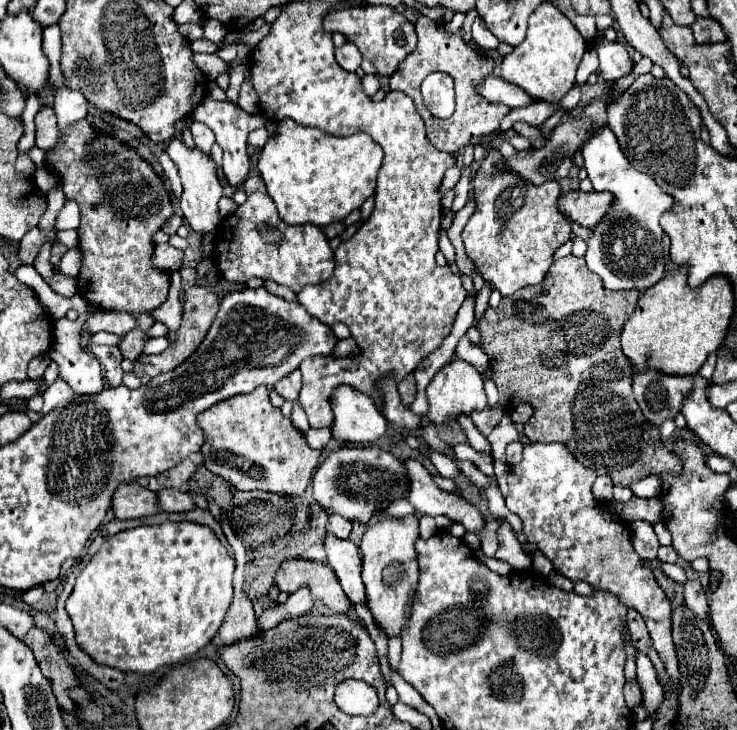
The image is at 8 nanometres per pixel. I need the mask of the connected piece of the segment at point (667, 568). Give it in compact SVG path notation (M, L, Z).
M666 563L666 565L662 565L662 569L664 569L664 573L666 573L670 579L674 579L674 581L678 581L678 583L684 583L684 581L686 581L686 573L684 573L684 569L682 569L680 565L670 565L670 563Z

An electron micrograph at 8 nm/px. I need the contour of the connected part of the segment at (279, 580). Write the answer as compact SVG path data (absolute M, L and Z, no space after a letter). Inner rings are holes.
M302 557L286 559L280 563L278 573L274 575L274 583L284 593L292 593L300 585L308 585L314 601L324 603L334 613L346 613L352 605L344 595L332 567L322 561L310 561Z

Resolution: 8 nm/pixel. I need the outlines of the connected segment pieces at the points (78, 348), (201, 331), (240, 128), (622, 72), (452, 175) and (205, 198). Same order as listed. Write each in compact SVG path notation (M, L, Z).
M80 315L76 321L70 319L58 319L52 323L52 347L48 351L50 359L58 363L60 367L60 379L64 379L70 389L78 395L94 395L104 389L102 385L102 371L98 359L82 349L82 326L84 325L84 315Z
M192 285L186 289L184 293L184 317L182 317L182 325L180 325L180 331L176 335L176 343L170 345L160 357L146 357L142 355L140 359L136 359L134 363L134 373L138 377L156 377L160 373L166 373L166 371L172 371L174 367L178 367L182 361L186 361L196 349L198 345L204 341L212 321L216 319L216 313L218 313L218 307L220 307L220 299L216 297L214 291L210 291L208 287L202 287L202 285Z
M208 101L208 103L200 103L198 109L192 115L196 121L202 121L204 125L208 125L214 133L216 133L216 143L222 147L224 151L224 175L230 181L230 185L240 185L246 175L248 175L248 153L246 153L246 137L250 131L260 129L260 127L268 127L266 117L254 117L244 113L238 105L230 103L230 101Z
M602 41L598 45L598 61L600 73L604 81L616 81L632 75L634 63L630 61L630 53L622 41Z
M458 167L448 169L448 171L446 171L446 175L444 175L444 179L442 179L440 191L442 191L442 193L446 193L450 187L454 187L454 185L458 183L458 179L460 179L460 169L458 169Z
M172 137L166 147L170 159L176 163L180 179L182 179L182 197L180 207L184 213L184 219L196 233L214 233L220 217L218 217L218 201L222 197L222 185L216 175L216 163L208 153L204 153L200 147L188 147L180 137Z

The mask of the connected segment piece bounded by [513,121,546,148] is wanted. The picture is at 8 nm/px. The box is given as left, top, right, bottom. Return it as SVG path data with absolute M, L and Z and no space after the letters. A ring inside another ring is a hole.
M519 121L514 124L513 129L530 140L533 148L541 148L545 145L546 140L543 138L538 128Z

